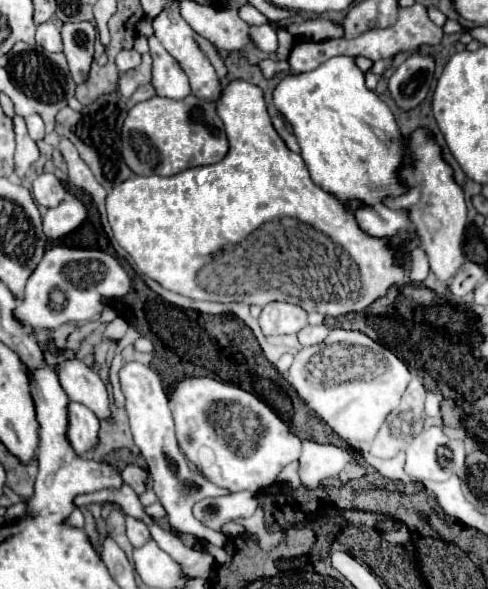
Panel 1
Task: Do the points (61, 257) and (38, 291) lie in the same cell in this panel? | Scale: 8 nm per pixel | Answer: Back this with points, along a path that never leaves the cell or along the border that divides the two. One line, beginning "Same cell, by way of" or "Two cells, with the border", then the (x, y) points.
Same cell, by way of (51, 274)

